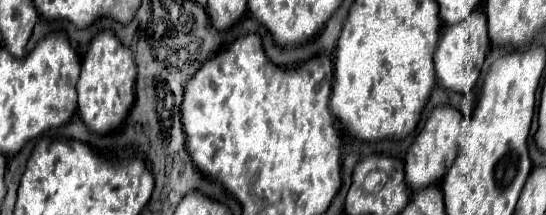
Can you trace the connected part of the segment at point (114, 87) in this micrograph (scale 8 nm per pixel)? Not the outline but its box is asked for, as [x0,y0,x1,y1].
[76,31,136,133]

